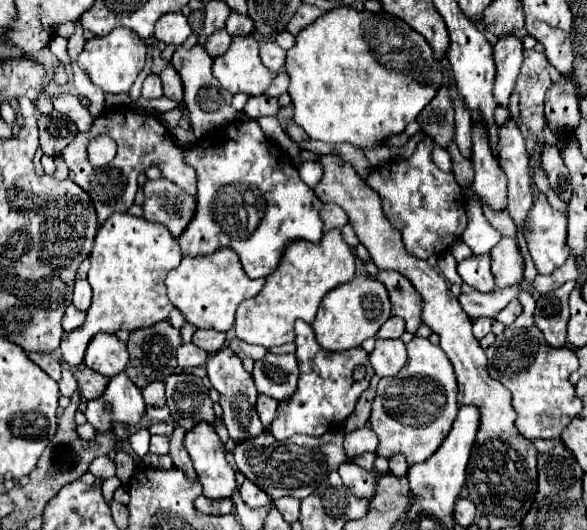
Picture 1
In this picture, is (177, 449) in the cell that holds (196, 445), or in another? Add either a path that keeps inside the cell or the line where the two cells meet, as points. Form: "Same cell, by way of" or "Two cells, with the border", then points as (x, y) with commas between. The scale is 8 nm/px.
Two cells, with the border (186, 431), (183, 444), (185, 445), (185, 448), (187, 449), (189, 456), (191, 457), (198, 479)

